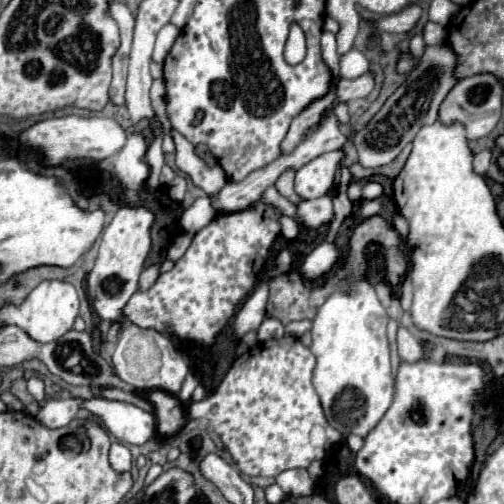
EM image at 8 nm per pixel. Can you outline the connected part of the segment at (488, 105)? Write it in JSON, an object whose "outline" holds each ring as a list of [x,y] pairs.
{"outline":[[[477,74],[471,78],[463,78],[453,86],[453,90],[447,94],[447,98],[443,100],[443,104],[439,108],[439,122],[445,126],[463,124],[467,138],[479,140],[497,126],[497,122],[501,118],[501,108],[503,108],[501,86],[497,82],[497,78],[491,74]]]}

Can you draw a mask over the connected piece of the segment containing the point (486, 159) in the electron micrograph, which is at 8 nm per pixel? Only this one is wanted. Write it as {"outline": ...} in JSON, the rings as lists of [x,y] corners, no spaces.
{"outline":[[[483,150],[483,152],[475,154],[475,158],[473,158],[473,170],[477,174],[485,174],[487,168],[489,168],[489,164],[491,164],[491,150]]]}

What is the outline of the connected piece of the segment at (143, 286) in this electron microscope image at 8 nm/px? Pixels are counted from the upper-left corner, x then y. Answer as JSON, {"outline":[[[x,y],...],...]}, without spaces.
{"outline":[[[149,266],[141,272],[141,278],[139,278],[139,290],[149,290],[155,280],[159,278],[159,266]]]}

